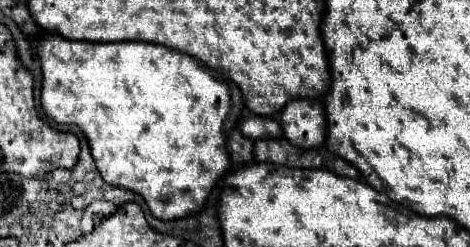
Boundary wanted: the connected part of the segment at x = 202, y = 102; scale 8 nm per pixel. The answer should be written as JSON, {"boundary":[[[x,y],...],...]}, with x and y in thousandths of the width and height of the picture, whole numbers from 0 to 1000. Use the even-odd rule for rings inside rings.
{"boundary":[[[96,134],[87,150],[79,150],[70,166],[70,198],[74,223],[87,247],[87,296],[91,296],[91,336],[87,336],[87,433],[91,457],[113,482],[117,498],[130,506],[164,506],[194,595],[194,628],[206,660],[206,684],[219,717],[219,733],[228,733],[232,749],[253,749],[262,765],[279,765],[287,781],[296,781],[321,862],[334,887],[377,887],[377,879],[394,879],[402,862],[415,862],[432,838],[449,757],[457,749],[457,733],[466,717],[474,717],[487,692],[487,628],[479,603],[479,563],[487,547],[487,530],[496,522],[496,506],[509,490],[509,474],[521,457],[521,417],[513,401],[513,368],[496,328],[470,328],[462,320],[453,296],[445,296],[445,279],[415,231],[402,231],[398,215],[385,215],[377,198],[351,190],[351,182],[334,182],[334,174],[304,174],[304,166],[249,166],[249,174],[194,174],[194,166],[155,166],[155,158],[138,158],[134,142],[109,142]]]}

